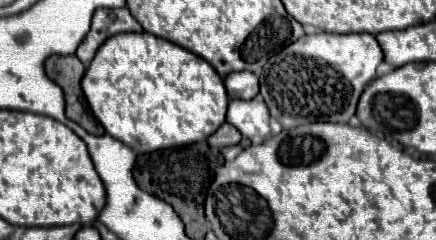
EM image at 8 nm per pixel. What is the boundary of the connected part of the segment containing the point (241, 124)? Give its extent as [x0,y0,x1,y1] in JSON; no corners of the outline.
[226,99,270,139]

